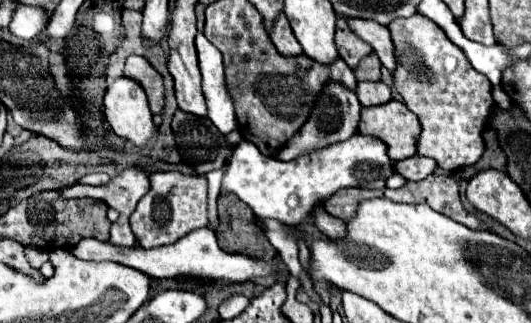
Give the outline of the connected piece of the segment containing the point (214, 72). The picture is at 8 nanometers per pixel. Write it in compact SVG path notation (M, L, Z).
M201 31L195 37L195 47L202 76L202 91L207 101L207 117L223 134L237 129L239 124L231 97L225 89L225 73L221 53L207 41Z

